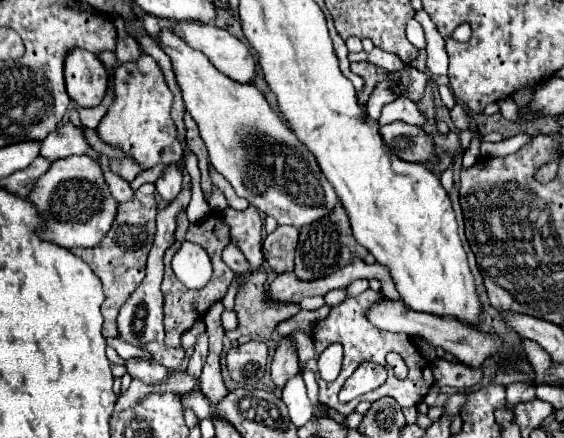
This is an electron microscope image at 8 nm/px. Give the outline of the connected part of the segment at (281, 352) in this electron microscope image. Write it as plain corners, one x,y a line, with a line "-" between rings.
293,334
285,336
283,342
277,344
273,364
271,364
271,378
277,388
283,388
289,378
293,378
299,372
299,362
297,362
297,350
293,346

